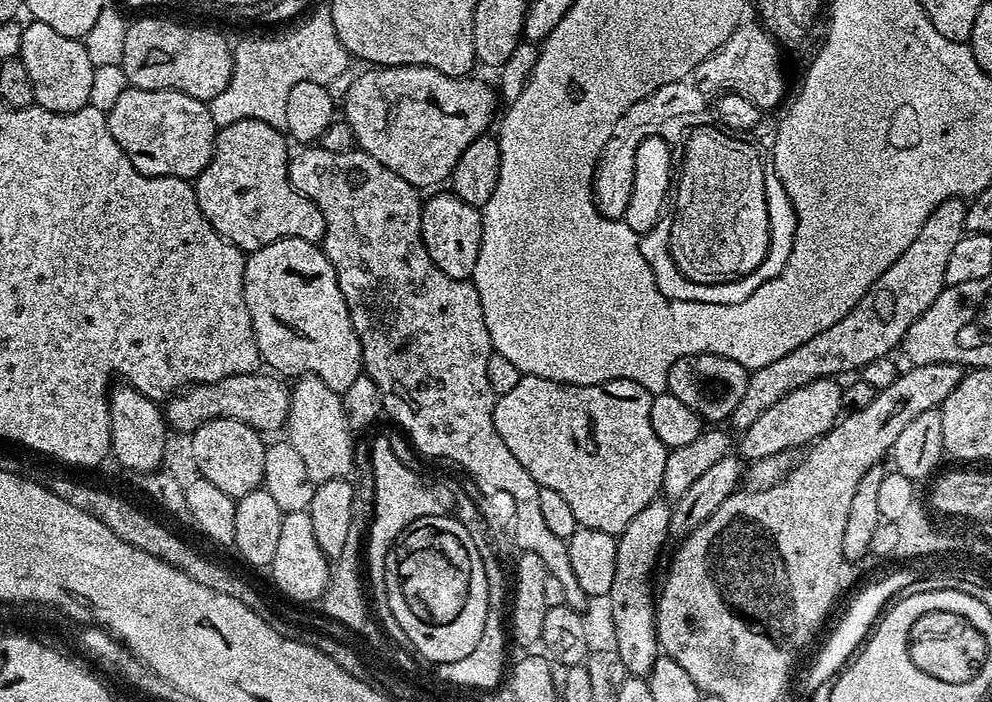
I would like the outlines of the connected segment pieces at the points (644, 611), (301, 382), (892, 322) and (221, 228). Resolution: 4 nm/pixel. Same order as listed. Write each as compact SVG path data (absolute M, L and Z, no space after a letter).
M667 499L652 500L646 510L642 510L630 521L630 526L626 526L616 542L614 586L608 591L608 597L613 602L614 628L617 630L616 653L626 665L629 676L648 677L656 657L662 652L656 638L656 600L654 588L652 592L652 571L656 568L656 559L664 543L670 540L672 509L673 505Z
M301 376L291 385L287 432L287 443L298 450L298 455L306 466L306 474L310 474L313 484L343 480L349 475L348 471L353 471L354 432L348 427L344 401L341 393L330 390L330 386L322 382L322 378Z
M957 198L942 202L920 224L918 234L910 246L902 250L902 254L873 282L870 290L851 310L834 326L826 326L822 334L814 334L810 342L802 342L802 346L794 346L790 354L782 354L778 362L770 362L770 366L755 369L746 382L746 394L738 406L734 406L734 414L730 424L742 434L774 402L786 398L794 390L806 386L815 380L840 378L843 372L855 373L866 366L866 362L874 362L874 358L892 356L903 345L904 335L917 318L927 310L945 288L946 262L950 262L950 253L954 246L966 234L964 219L967 203Z
M236 121L217 131L210 162L195 177L196 201L206 222L245 254L282 238L302 238L314 245L324 239L322 210L288 181L287 143L283 131L264 121Z

